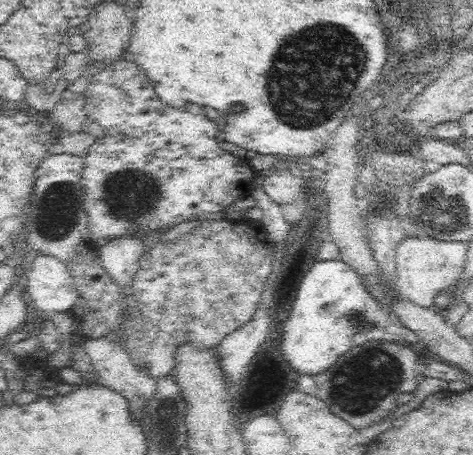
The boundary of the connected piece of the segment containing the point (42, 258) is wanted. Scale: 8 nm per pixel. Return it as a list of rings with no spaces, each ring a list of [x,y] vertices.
[[[38,254],[35,257],[31,264],[31,270],[24,273],[23,284],[25,290],[30,293],[31,305],[34,309],[51,315],[72,309],[79,295],[73,274],[71,274],[67,263],[51,255]]]

